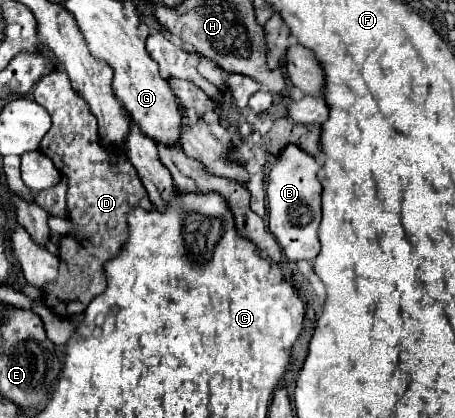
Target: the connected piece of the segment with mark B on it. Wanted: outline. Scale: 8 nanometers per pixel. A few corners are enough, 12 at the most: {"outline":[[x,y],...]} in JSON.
{"outline":[[295,145],[269,167],[269,231],[287,261],[319,255],[319,163]]}

